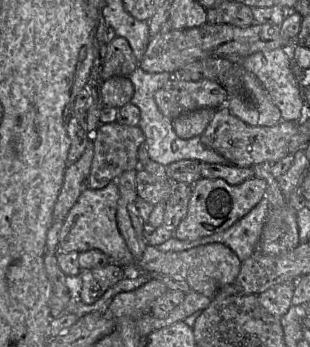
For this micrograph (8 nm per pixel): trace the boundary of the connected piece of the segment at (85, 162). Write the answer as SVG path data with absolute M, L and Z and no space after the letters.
M89 141L83 155L66 167L63 185L53 208L53 221L64 220L66 213L76 203L80 194L87 189L87 181L94 157L94 145Z

